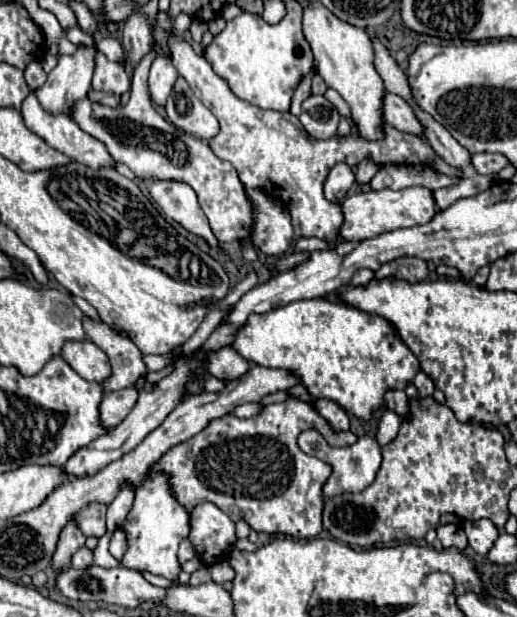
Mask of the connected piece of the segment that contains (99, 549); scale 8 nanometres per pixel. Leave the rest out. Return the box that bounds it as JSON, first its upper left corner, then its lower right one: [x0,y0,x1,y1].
[93,531,118,567]

